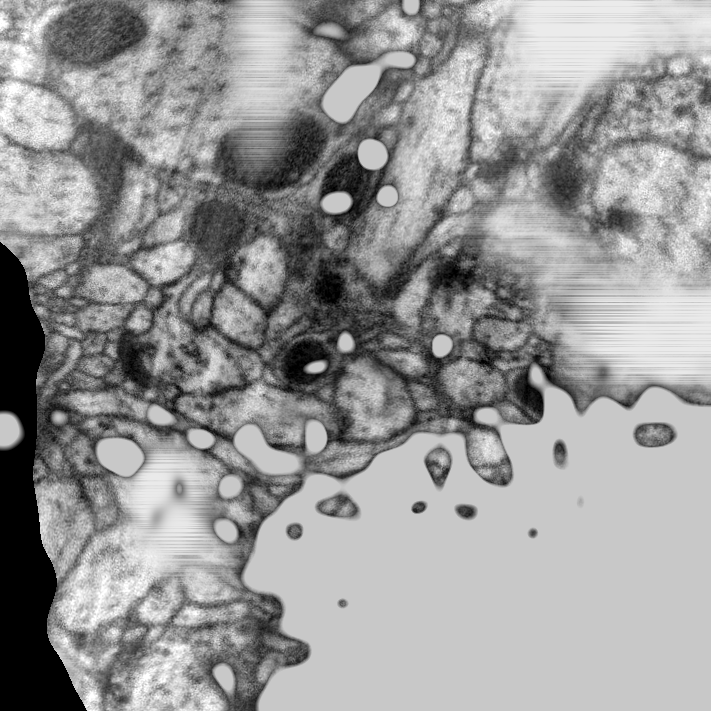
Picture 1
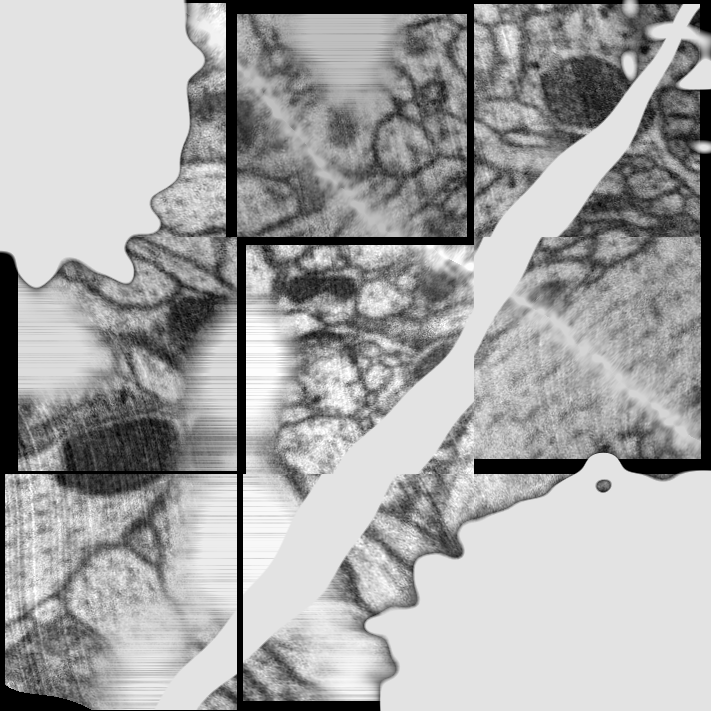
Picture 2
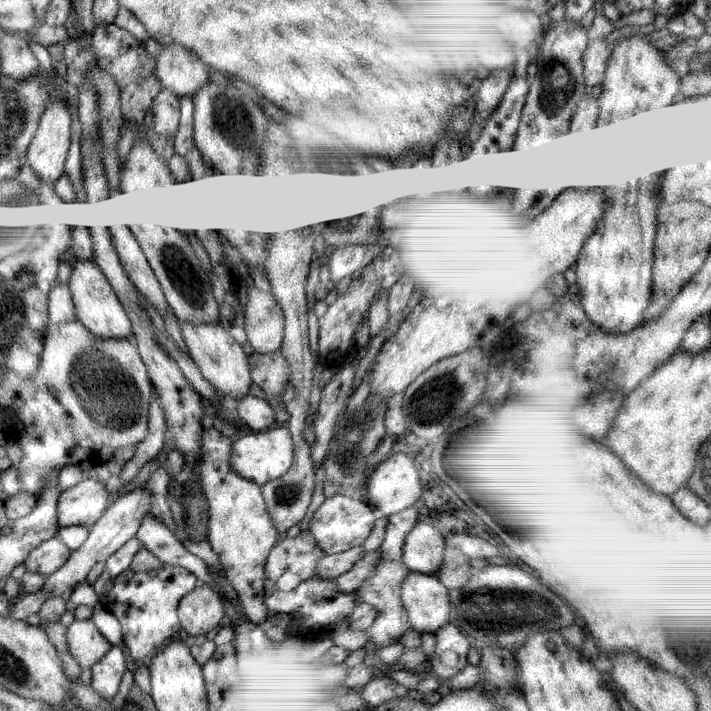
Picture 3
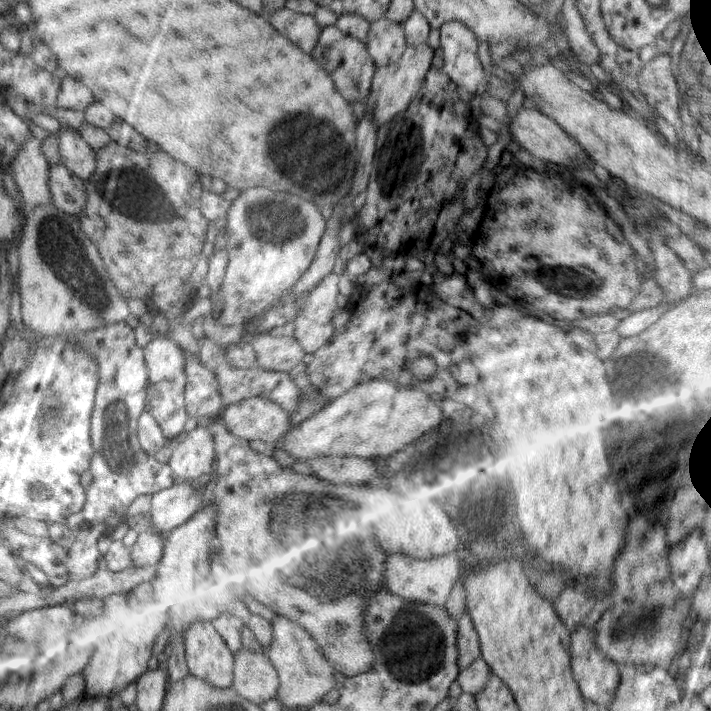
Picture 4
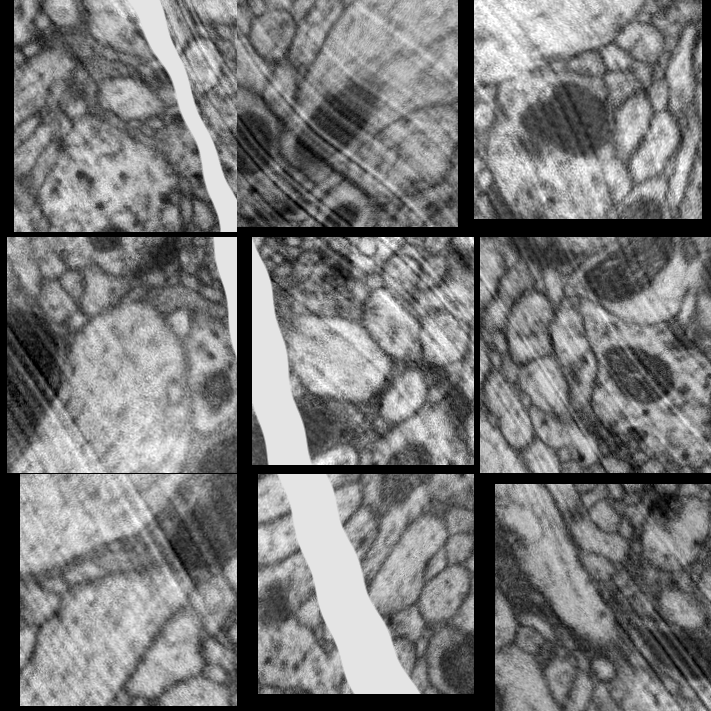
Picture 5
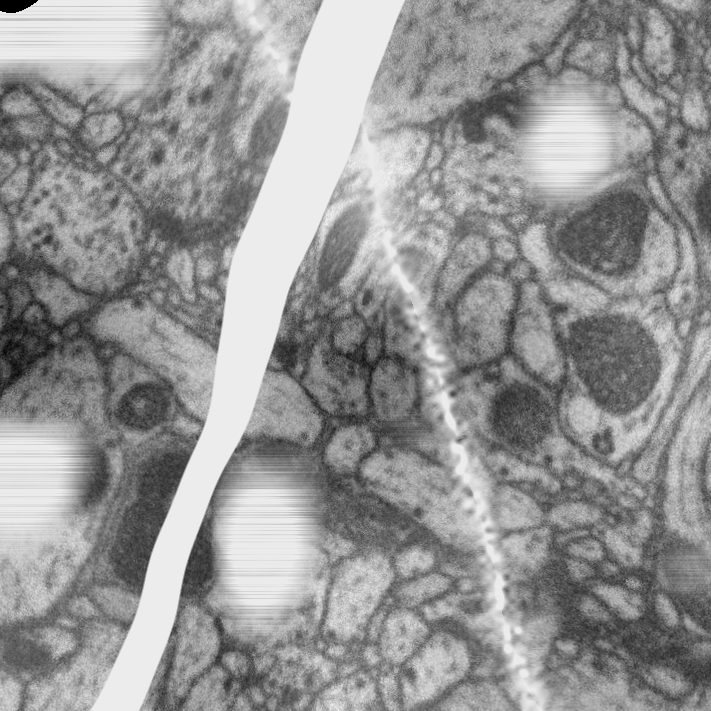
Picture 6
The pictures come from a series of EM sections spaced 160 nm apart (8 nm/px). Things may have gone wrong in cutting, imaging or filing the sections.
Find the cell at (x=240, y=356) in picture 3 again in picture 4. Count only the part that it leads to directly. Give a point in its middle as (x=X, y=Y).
(x=251, y=419)

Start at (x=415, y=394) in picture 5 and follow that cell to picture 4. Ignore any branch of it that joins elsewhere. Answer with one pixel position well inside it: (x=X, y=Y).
(x=335, y=469)

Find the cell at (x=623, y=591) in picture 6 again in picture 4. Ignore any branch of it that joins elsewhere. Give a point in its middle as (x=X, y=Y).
(x=43, y=626)

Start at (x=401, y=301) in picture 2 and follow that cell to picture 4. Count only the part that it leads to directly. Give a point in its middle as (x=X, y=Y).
(x=276, y=354)

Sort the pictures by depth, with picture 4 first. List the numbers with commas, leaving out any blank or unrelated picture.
4, 5, 6, 1, 3, 2

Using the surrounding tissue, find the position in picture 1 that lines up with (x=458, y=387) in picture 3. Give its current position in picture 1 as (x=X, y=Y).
(x=350, y=151)

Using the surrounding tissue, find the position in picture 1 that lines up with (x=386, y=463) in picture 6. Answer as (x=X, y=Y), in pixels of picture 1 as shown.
(x=380, y=393)

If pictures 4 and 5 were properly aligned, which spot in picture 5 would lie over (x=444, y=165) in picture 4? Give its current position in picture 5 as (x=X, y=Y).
(x=227, y=157)

